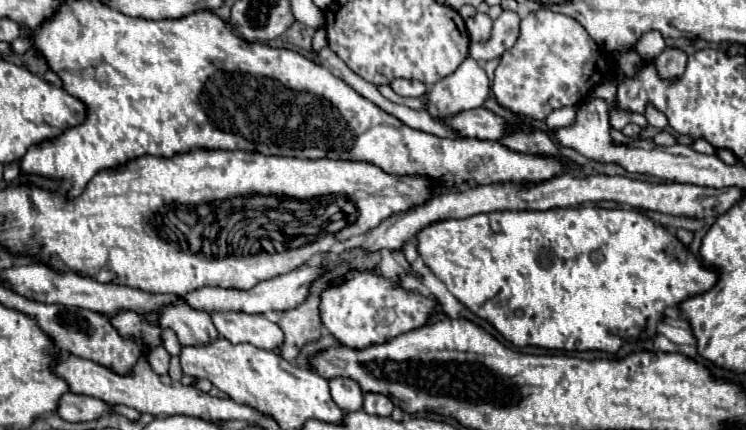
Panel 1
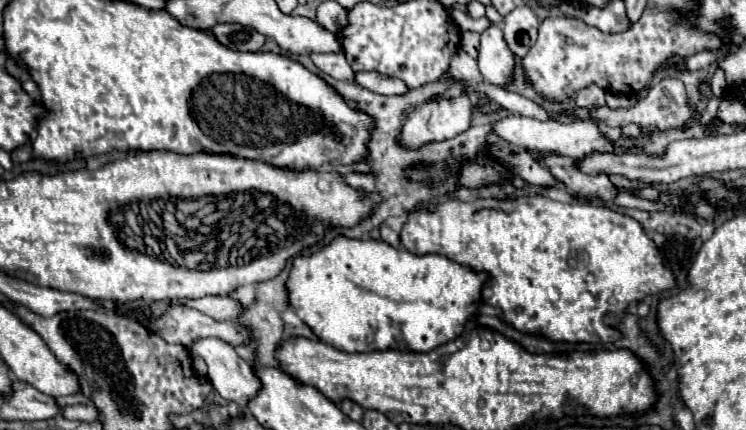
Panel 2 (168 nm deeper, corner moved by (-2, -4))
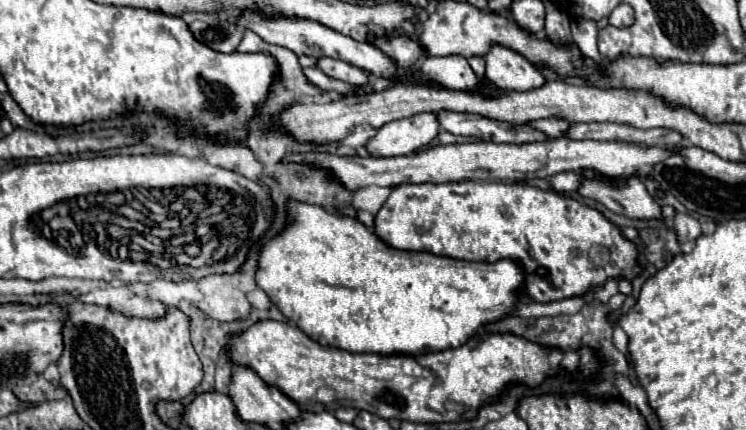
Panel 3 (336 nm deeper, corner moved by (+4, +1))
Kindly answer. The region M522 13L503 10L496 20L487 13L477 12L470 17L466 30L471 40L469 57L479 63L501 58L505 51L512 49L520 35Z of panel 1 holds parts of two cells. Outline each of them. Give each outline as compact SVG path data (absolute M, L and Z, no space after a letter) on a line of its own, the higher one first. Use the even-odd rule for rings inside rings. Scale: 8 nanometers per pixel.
M503 10L496 20L493 20L490 39L484 43L471 41L469 57L479 63L501 58L505 51L512 49L520 35L522 13Z
M477 12L465 24L471 41L484 43L490 39L493 20L487 13Z

